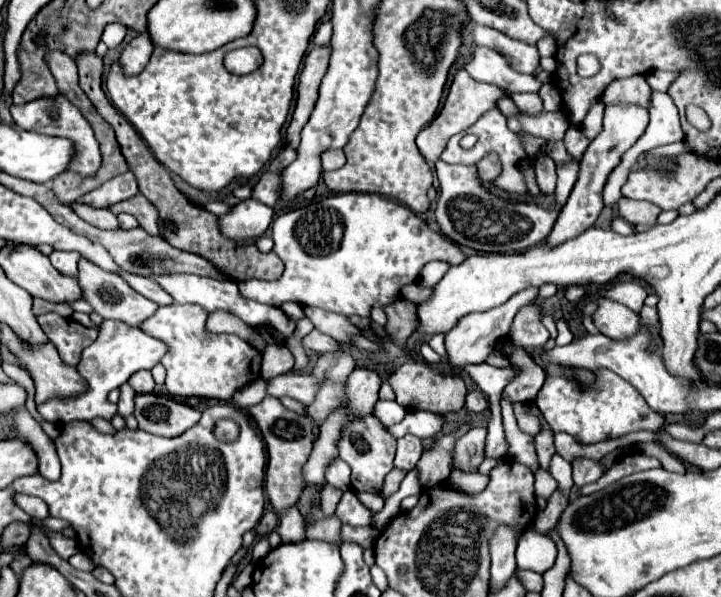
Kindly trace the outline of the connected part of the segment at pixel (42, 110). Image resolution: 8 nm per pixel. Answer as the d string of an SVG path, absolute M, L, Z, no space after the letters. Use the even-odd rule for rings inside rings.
M65 95L33 99L25 105L11 105L11 115L19 129L37 131L37 133L55 135L55 137L71 137L75 147L79 147L79 159L75 159L75 163L71 163L71 167L69 167L71 171L83 173L83 175L93 175L99 169L101 151L99 151L99 143L95 141L95 133L93 133L89 121L81 115L81 111Z

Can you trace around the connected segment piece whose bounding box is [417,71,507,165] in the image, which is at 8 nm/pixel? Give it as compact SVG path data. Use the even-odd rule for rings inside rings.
M457 71L443 109L441 109L439 115L431 121L431 125L425 127L425 129L417 135L417 147L419 147L421 155L425 157L425 161L427 161L429 165L435 165L435 163L439 161L439 157L441 157L441 153L443 153L447 141L449 141L453 135L467 131L485 111L493 109L493 107L495 107L495 101L497 101L499 97L503 97L503 95L507 95L503 89L499 89L499 87L495 87L495 85L489 85L489 83L475 81L467 71Z

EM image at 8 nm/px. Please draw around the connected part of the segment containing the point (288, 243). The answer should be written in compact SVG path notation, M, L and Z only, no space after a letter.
M345 193L333 195L319 203L311 203L301 209L293 209L289 213L279 215L271 225L275 247L273 251L283 259L285 273L277 281L245 281L239 283L239 293L247 299L277 305L285 301L303 303L311 307L321 307L333 313L341 313L345 317L359 315L369 317L373 307L385 307L399 297L403 285L417 281L419 271L425 263L441 259L451 265L461 263L465 253L459 251L455 243L451 243L440 232L427 227L427 223L417 217L411 209L403 207L397 201L387 197L371 195L371 193Z

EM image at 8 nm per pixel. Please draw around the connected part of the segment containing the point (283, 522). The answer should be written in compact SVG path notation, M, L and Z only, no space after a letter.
M297 507L287 509L287 513L279 515L279 535L283 541L297 541L305 537L305 527L303 527L303 517Z

